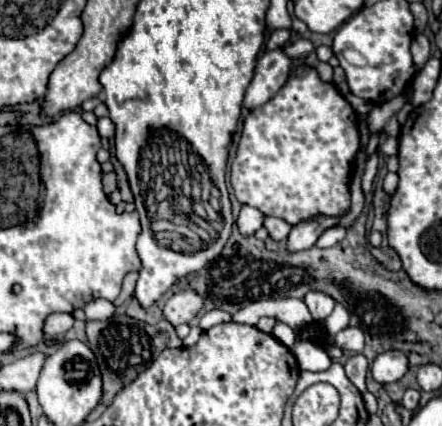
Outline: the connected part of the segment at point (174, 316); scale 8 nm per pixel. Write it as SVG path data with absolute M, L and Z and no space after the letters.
M180 290L164 306L164 318L174 326L190 322L204 306L204 298L194 290Z

